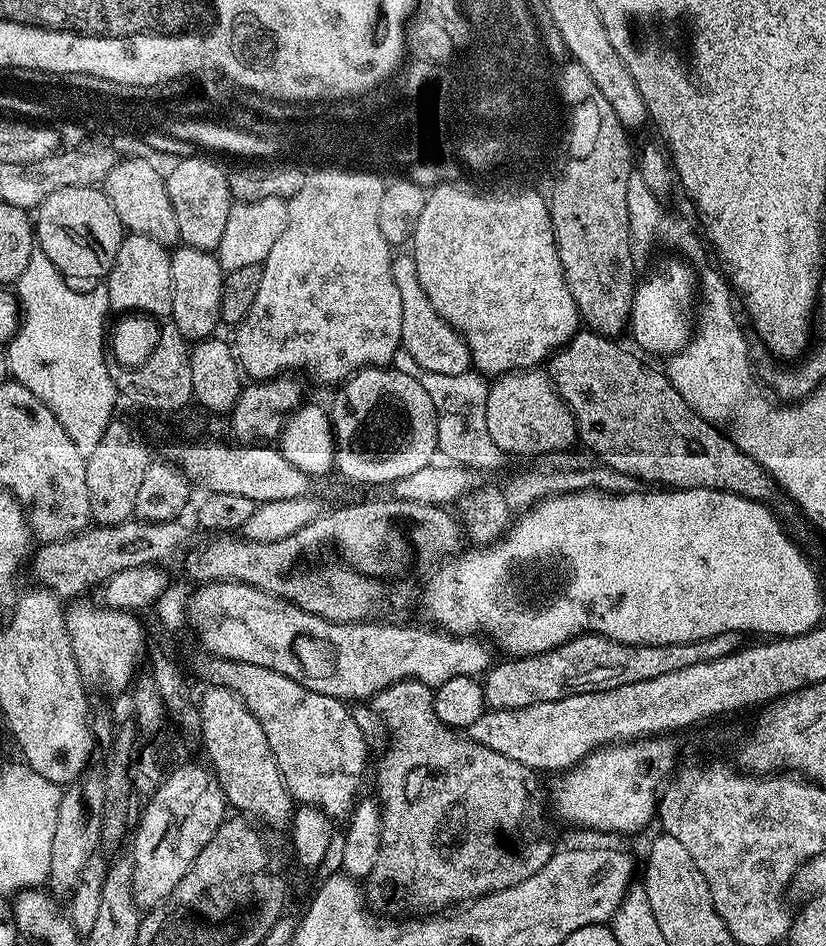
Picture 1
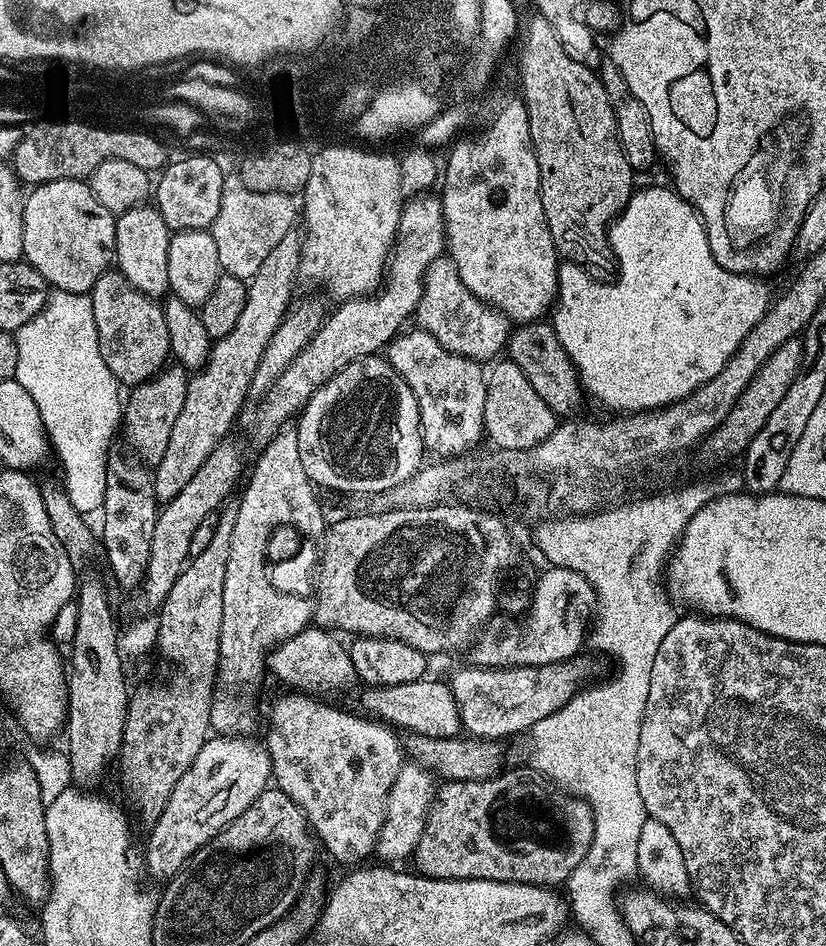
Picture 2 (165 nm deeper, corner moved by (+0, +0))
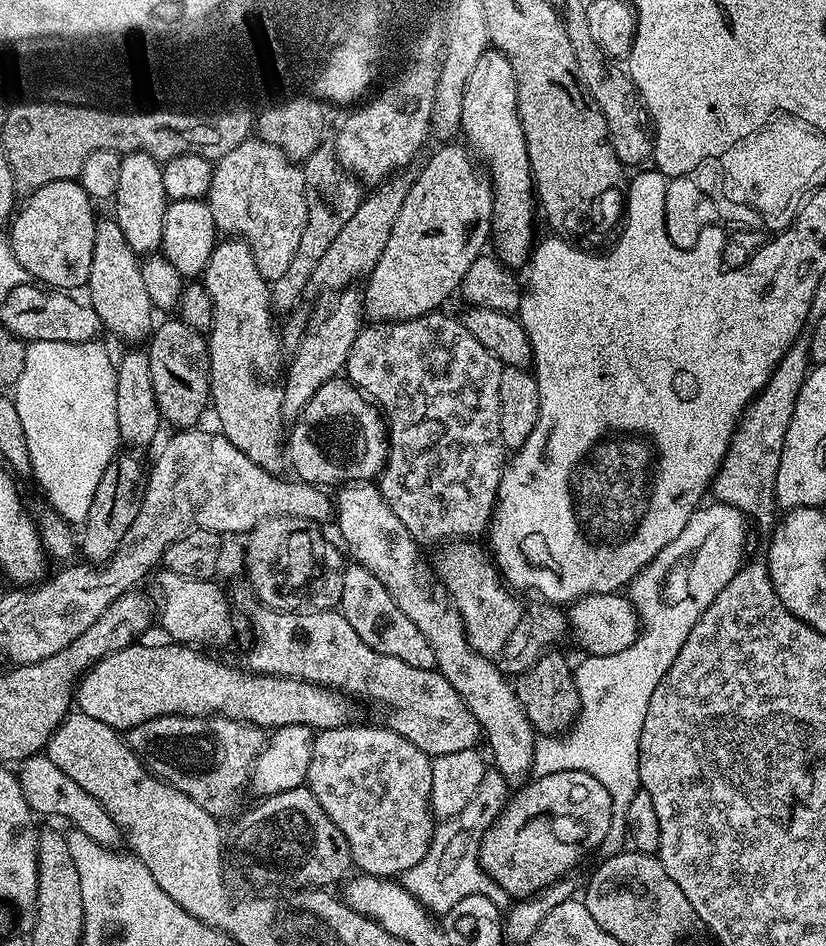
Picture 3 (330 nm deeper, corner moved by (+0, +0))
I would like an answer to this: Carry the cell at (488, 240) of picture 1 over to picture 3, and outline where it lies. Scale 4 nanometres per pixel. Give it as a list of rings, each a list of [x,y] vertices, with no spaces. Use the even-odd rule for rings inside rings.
[[[488,47],[482,58],[478,58],[478,66],[474,66],[470,78],[466,78],[460,131],[463,139],[468,139],[467,147],[475,153],[478,160],[480,155],[479,163],[486,169],[494,189],[495,255],[509,269],[519,269],[519,264],[520,267],[527,265],[534,247],[534,185],[526,138],[522,134],[522,122],[518,114],[514,70],[510,70],[510,58],[506,58],[506,54],[502,54],[497,48]]]

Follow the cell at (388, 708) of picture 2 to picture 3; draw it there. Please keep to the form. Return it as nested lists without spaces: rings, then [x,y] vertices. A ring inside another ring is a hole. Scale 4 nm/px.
[[[137,642],[118,650],[92,665],[80,677],[74,689],[74,704],[79,711],[106,722],[117,730],[136,728],[142,722],[159,716],[225,716],[231,720],[244,720],[266,730],[285,728],[291,724],[304,724],[313,730],[346,728],[353,723],[357,701],[348,693],[329,688],[327,684],[314,684],[291,674],[253,672],[232,664],[223,664],[212,656],[203,656],[203,651],[175,642],[144,644]]]

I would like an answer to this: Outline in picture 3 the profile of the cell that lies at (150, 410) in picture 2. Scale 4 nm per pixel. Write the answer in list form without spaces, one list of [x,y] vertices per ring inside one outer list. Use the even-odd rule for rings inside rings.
[[[172,318],[165,324],[157,323],[146,349],[149,356],[150,380],[153,382],[154,398],[157,402],[157,410],[160,419],[165,425],[173,424],[173,429],[187,430],[197,427],[201,422],[200,415],[210,404],[208,390],[208,342],[201,333],[195,332],[190,326],[186,326],[179,318]]]

